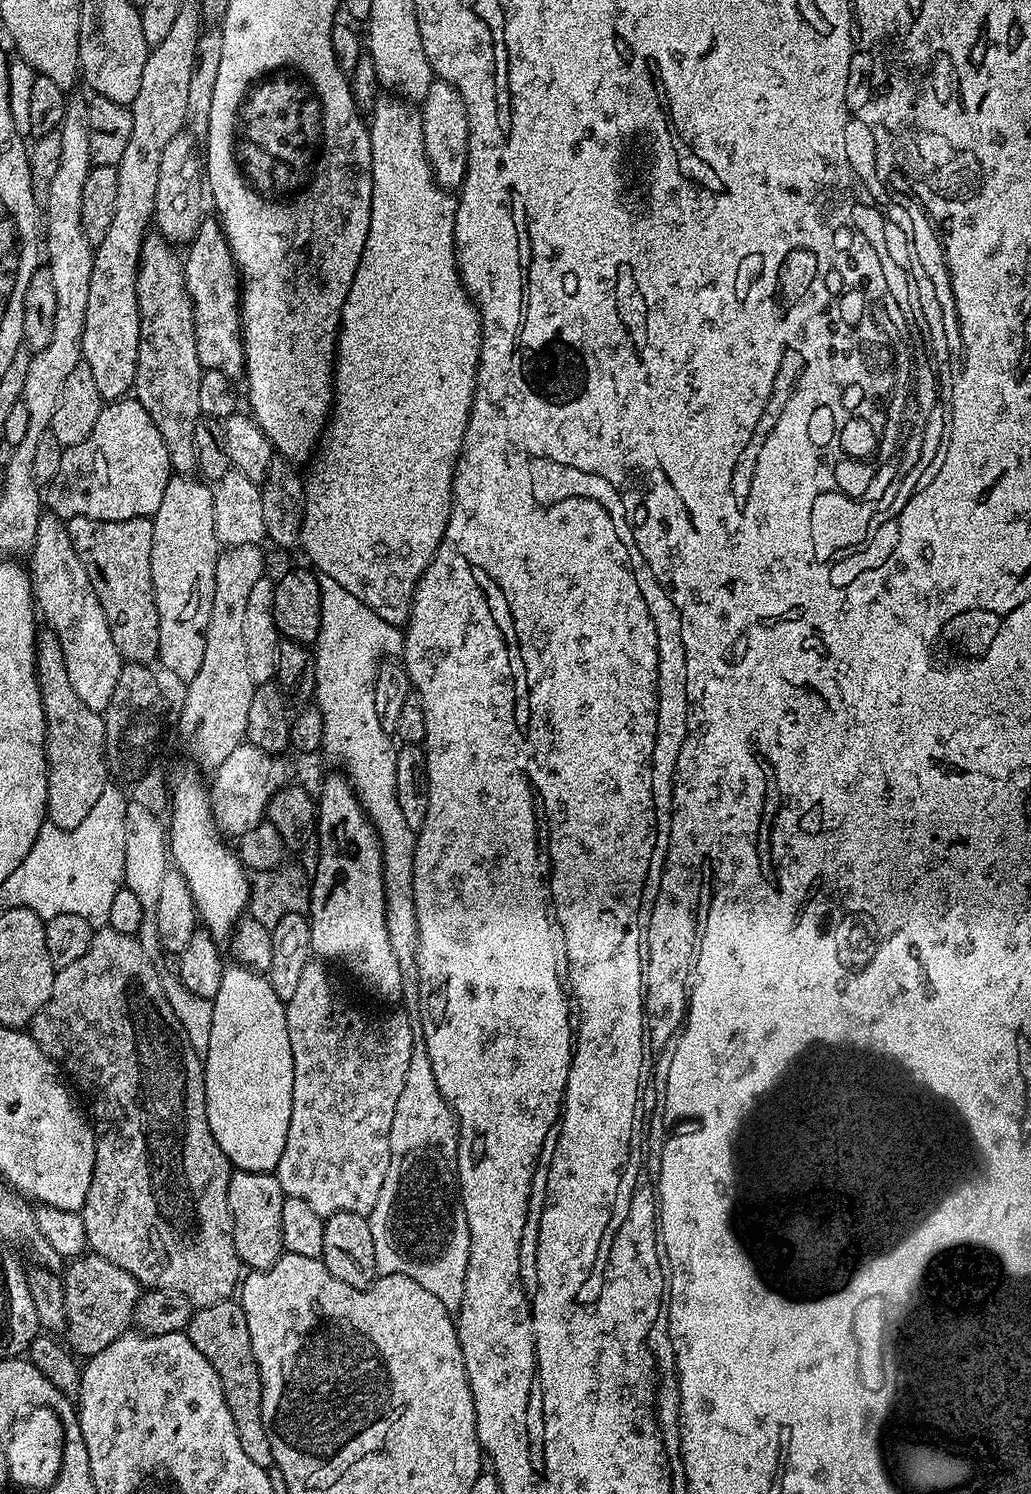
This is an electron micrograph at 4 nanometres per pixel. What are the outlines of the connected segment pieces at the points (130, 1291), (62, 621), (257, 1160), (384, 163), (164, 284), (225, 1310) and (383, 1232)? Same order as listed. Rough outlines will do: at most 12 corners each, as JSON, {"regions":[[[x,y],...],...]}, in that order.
{"regions":[[[95,1254],[62,1272],[77,1357],[129,1331],[142,1286]],[[68,525],[30,553],[34,603],[74,694],[103,713],[122,657]],[[228,966],[202,1060],[206,1114],[239,1171],[290,1126],[285,1001]],[[371,105],[372,209],[304,480],[320,576],[408,623],[480,365],[457,197]],[[149,234],[134,398],[197,471],[200,359],[184,260]],[[196,1308],[186,1335],[214,1366],[238,1442],[273,1467],[244,1309]],[[417,1042],[368,1216],[377,1273],[459,1313],[460,1126]]]}

